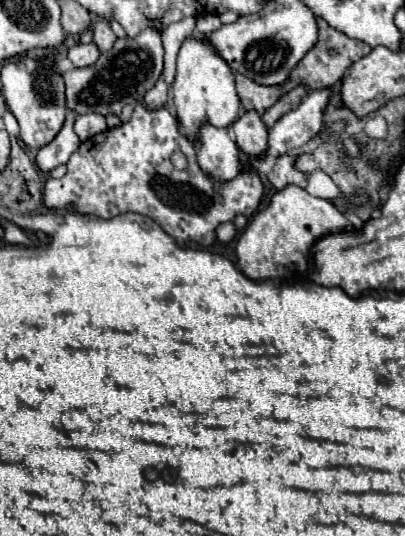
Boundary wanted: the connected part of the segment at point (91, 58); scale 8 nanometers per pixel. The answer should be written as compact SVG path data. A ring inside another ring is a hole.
M76 44L68 50L68 58L76 68L86 68L98 60L98 48L94 44Z

